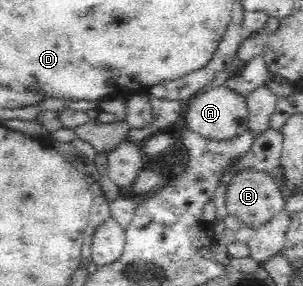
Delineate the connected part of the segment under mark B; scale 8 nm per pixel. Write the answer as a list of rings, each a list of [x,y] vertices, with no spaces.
[[[243,169],[235,171],[234,177],[229,180],[226,192],[226,209],[229,214],[238,217],[245,226],[257,229],[269,219],[273,219],[273,214],[284,209],[287,200],[287,193],[278,179],[273,179],[269,171],[256,171],[253,169]]]

